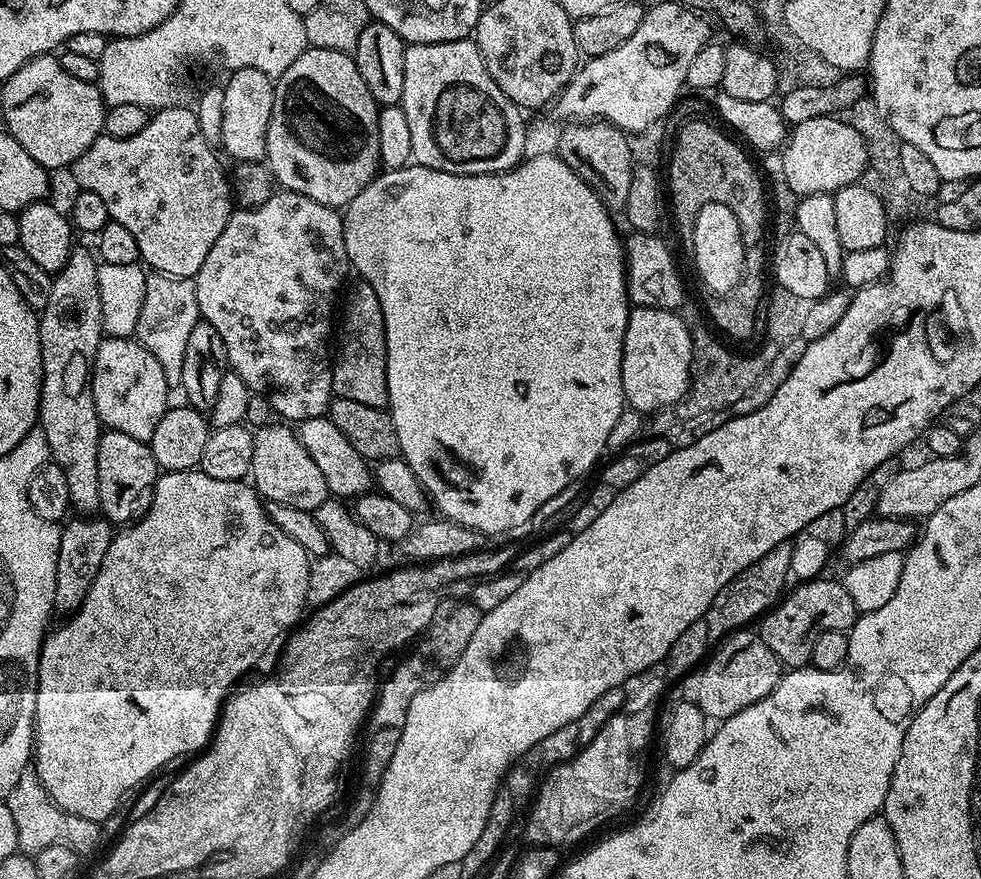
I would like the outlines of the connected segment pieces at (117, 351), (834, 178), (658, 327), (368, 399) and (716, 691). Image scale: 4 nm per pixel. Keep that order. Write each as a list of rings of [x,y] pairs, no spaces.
[[[126,336],[101,339],[92,367],[92,397],[105,429],[148,442],[169,410],[168,392],[170,385],[166,382],[162,362],[139,340]]]
[[[835,115],[810,118],[795,125],[785,139],[780,154],[784,180],[796,198],[819,192],[834,194],[840,188],[857,183],[869,171],[867,142],[847,119]]]
[[[639,306],[629,311],[622,350],[622,390],[629,409],[641,414],[671,409],[688,392],[691,367],[692,334],[680,314]]]
[[[357,279],[352,289],[347,289],[342,300],[344,321],[338,324],[340,349],[335,349],[332,361],[332,395],[362,402],[362,406],[387,409],[388,383],[386,382],[386,322],[382,318],[382,302],[374,294],[374,286]]]
[[[737,630],[725,636],[719,641],[717,648],[720,649],[713,651],[699,669],[694,702],[709,721],[719,722],[738,714],[738,710],[746,710],[746,706],[754,706],[754,702],[766,698],[778,686],[782,675],[780,659],[762,642],[759,634],[748,631],[752,630]]]

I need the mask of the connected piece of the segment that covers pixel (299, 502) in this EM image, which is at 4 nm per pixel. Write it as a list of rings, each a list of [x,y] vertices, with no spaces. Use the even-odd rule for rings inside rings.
[[[273,422],[264,428],[255,429],[250,478],[253,487],[263,499],[314,512],[322,502],[329,499],[326,480],[322,477],[322,470],[318,470],[314,463],[314,458],[306,454],[306,446],[302,446],[299,435],[287,427],[291,428],[287,423]]]

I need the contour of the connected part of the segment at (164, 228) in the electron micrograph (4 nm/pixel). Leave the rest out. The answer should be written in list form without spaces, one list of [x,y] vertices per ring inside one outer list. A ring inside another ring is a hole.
[[[169,106],[159,109],[148,121],[146,127],[134,138],[114,138],[101,134],[72,165],[70,173],[76,179],[76,188],[98,194],[106,205],[109,217],[116,220],[138,242],[140,260],[152,272],[162,272],[165,276],[192,278],[210,246],[218,242],[218,234],[226,230],[226,222],[234,211],[234,191],[229,173],[224,173],[220,160],[215,156],[213,145],[202,138],[198,118],[191,107]]]

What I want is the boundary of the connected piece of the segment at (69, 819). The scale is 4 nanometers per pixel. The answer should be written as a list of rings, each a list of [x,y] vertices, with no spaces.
[[[25,771],[4,802],[13,815],[15,830],[18,831],[17,847],[25,855],[35,856],[50,845],[66,843],[78,855],[85,856],[97,846],[102,835],[101,825],[97,821],[61,811],[41,786],[35,771]]]

